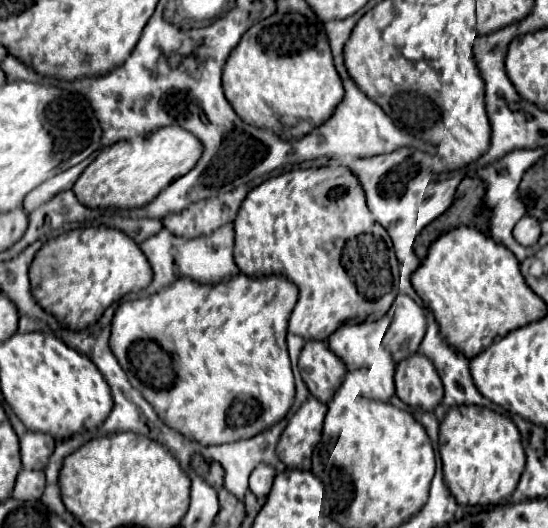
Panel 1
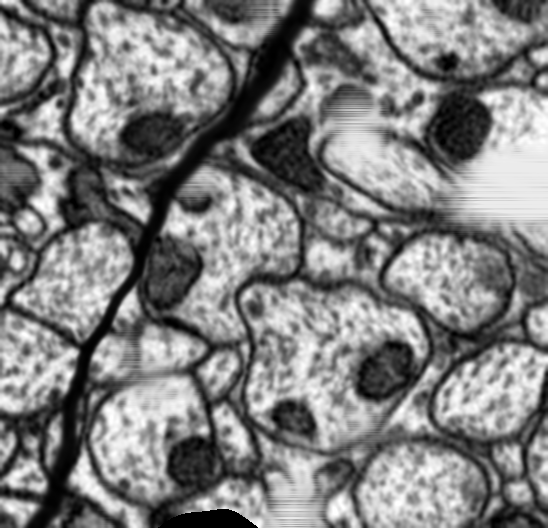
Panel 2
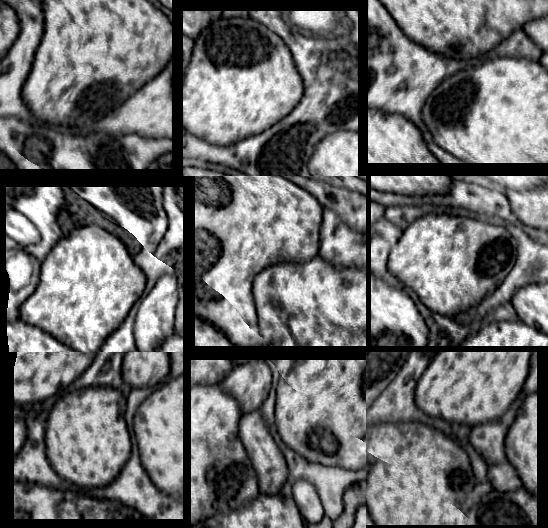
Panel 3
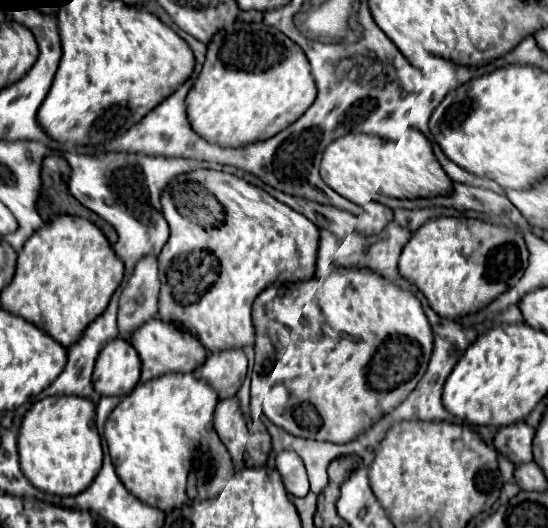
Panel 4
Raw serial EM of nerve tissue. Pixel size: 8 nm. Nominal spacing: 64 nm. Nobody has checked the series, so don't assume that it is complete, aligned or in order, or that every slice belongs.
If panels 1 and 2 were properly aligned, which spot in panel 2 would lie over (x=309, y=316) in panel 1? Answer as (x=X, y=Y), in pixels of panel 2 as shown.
(x=230, y=324)

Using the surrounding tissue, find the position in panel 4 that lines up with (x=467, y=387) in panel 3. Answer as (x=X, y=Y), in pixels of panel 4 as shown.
(x=494, y=390)

